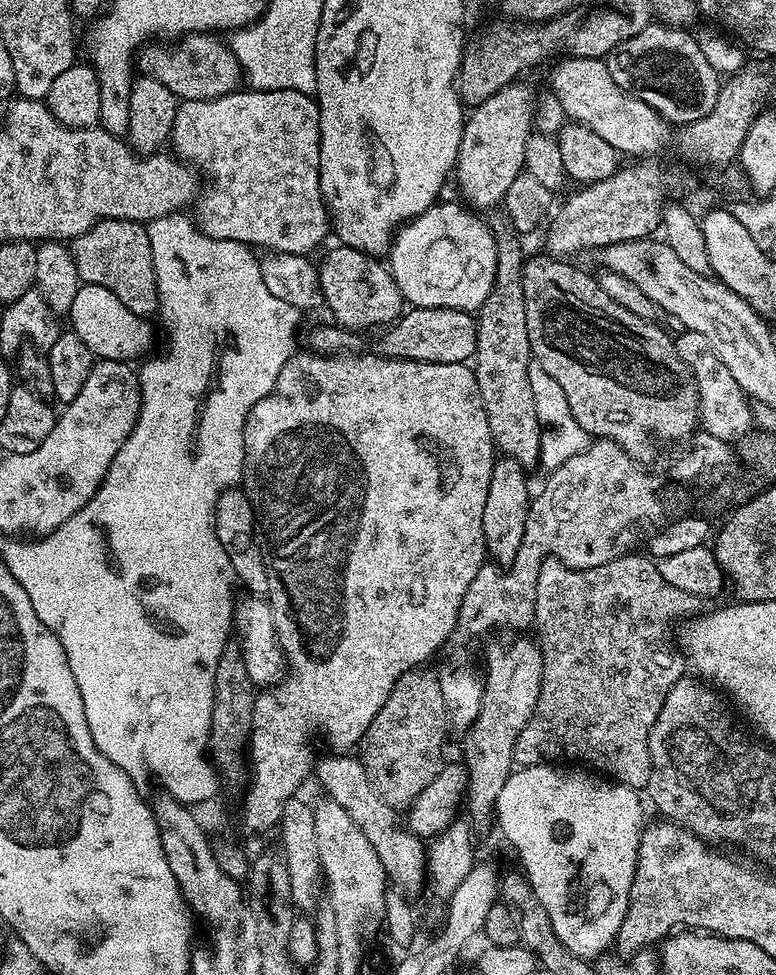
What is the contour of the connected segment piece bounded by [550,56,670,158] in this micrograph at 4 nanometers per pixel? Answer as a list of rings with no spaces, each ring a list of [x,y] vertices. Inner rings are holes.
[[[564,58],[552,72],[550,91],[562,102],[562,110],[569,121],[585,124],[594,134],[610,142],[618,154],[624,152],[628,158],[652,158],[655,152],[670,144],[670,125],[646,102],[636,100],[630,92],[624,92],[610,78],[610,70],[603,59]]]

